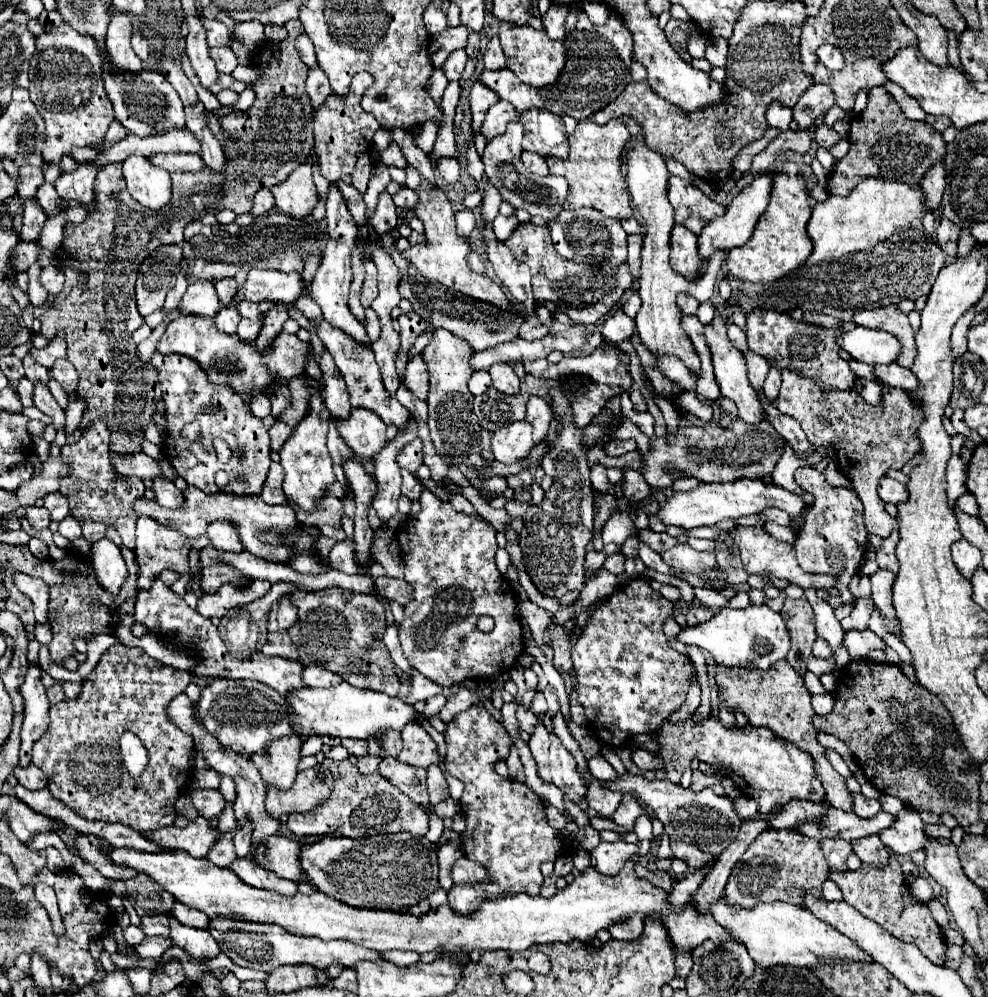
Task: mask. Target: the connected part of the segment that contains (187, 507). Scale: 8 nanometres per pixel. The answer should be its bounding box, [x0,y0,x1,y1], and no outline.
[136,486,332,570]

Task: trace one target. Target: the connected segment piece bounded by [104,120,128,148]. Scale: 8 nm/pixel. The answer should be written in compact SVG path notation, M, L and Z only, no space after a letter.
M112 122L110 124L110 128L108 128L108 132L106 132L106 138L104 138L104 146L112 146L112 144L116 144L116 142L120 142L124 136L128 136L128 130L120 124L120 122Z

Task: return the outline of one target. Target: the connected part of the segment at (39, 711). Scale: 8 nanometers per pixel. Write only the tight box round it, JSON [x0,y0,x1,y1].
[20,662,48,764]

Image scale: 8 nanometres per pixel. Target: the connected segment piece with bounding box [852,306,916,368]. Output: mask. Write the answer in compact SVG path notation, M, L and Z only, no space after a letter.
M886 306L878 310L862 310L852 318L858 326L866 328L876 328L894 334L902 342L902 352L898 356L898 364L904 368L910 368L912 362L916 360L916 344L914 344L914 332L910 328L910 322L906 314L900 314L896 306Z

